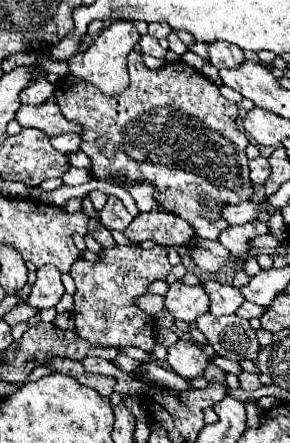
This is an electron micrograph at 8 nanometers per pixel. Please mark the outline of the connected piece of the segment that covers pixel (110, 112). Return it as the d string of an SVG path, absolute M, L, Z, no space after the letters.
M131 51L129 57L127 57L127 67L129 67L129 75L131 75L131 83L127 87L127 91L123 95L117 95L117 97L105 97L99 89L93 89L93 85L89 85L87 81L81 81L73 75L65 75L61 77L57 83L55 83L55 101L63 113L63 117L67 121L73 121L77 125L83 127L83 133L81 133L81 151L91 159L91 175L99 181L107 181L107 179L119 179L119 177L125 177L125 181L129 185L135 185L135 183L151 183L153 185L153 197L157 201L157 207L161 211L167 211L167 213L175 213L177 217L183 217L197 235L205 237L205 239L217 239L227 227L229 223L221 217L221 211L227 207L227 205L237 205L237 203L243 203L243 201L249 201L251 195L253 195L253 183L249 179L249 167L247 167L247 155L245 155L245 147L249 145L247 137L243 131L237 129L237 117L239 117L239 111L237 111L237 105L229 99L225 99L221 93L219 93L219 87L209 83L199 71L195 69L189 69L189 65L185 65L183 61L175 61L175 63L167 63L163 69L149 69L145 63L143 63L143 55L137 53L137 51Z

